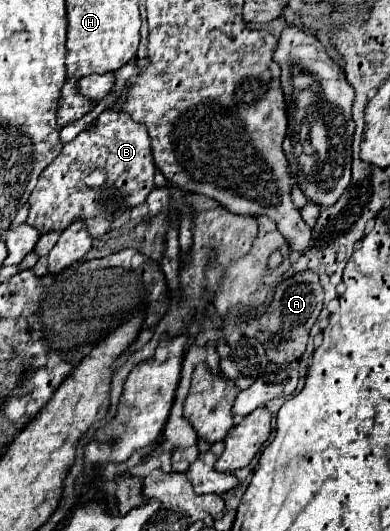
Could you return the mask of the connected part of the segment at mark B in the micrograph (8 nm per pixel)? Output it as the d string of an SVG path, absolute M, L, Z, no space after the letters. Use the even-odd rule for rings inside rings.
M124 87L116 103L104 109L90 129L84 129L70 143L64 143L62 153L42 171L38 185L28 197L30 213L26 219L26 223L38 229L40 235L64 231L72 221L82 219L90 237L102 239L122 213L142 205L154 189L156 165L150 153L150 137L144 125L138 125L126 111L122 111L126 95L128 89ZM94 171L104 173L100 185L88 185L86 181Z

